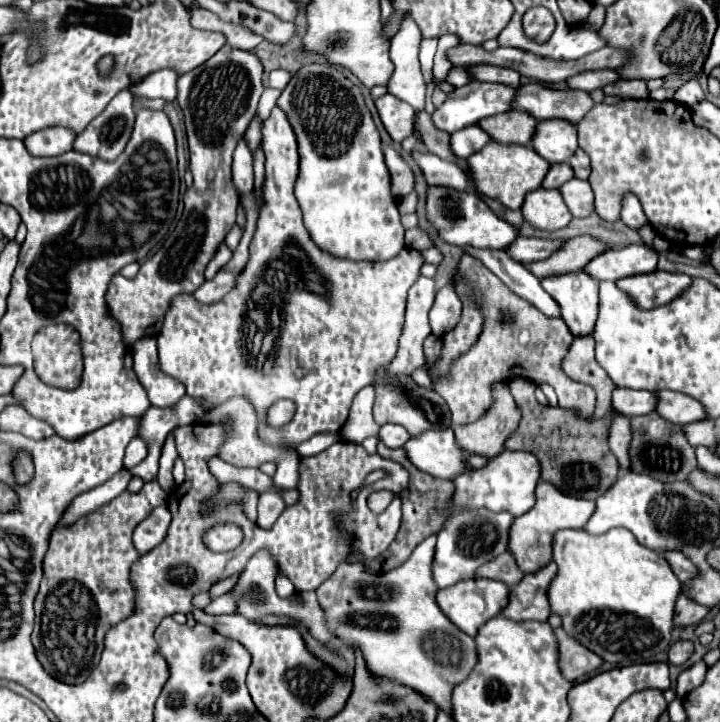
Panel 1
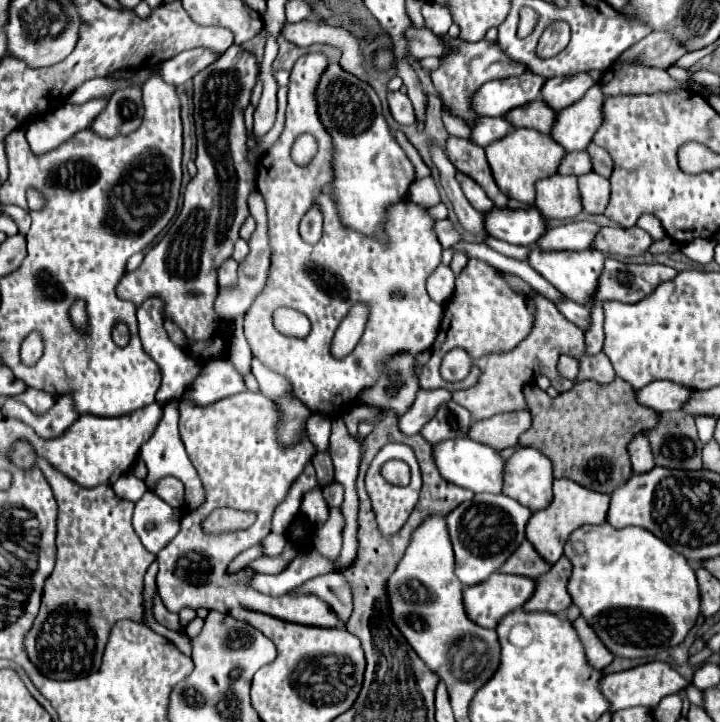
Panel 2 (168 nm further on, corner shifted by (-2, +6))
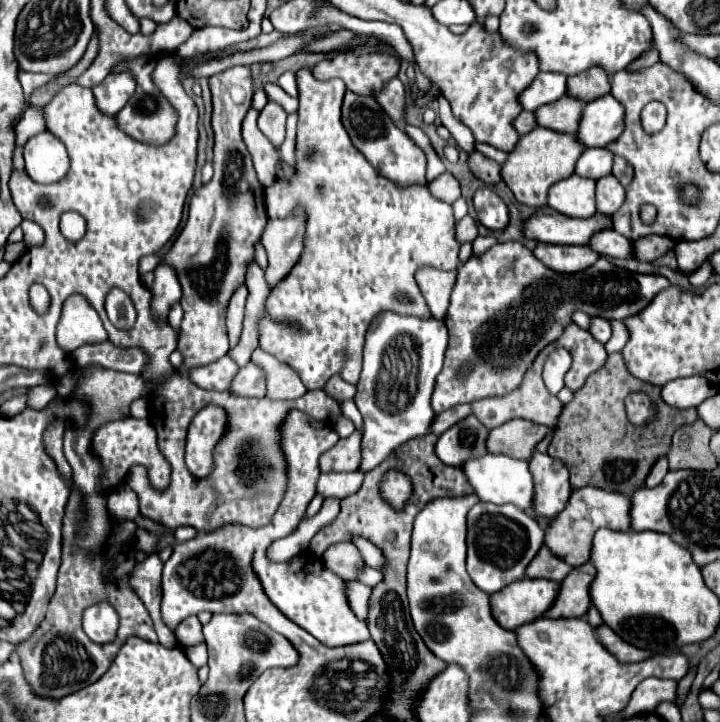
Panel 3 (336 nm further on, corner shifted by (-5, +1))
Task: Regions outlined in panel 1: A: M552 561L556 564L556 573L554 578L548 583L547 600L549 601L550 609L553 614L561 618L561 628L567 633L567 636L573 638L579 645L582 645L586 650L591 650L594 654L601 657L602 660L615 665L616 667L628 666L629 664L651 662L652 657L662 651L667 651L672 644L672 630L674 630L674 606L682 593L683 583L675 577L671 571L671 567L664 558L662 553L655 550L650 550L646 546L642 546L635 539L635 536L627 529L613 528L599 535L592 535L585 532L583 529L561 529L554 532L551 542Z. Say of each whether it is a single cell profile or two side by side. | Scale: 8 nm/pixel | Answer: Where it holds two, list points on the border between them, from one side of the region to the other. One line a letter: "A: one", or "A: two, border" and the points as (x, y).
A: one

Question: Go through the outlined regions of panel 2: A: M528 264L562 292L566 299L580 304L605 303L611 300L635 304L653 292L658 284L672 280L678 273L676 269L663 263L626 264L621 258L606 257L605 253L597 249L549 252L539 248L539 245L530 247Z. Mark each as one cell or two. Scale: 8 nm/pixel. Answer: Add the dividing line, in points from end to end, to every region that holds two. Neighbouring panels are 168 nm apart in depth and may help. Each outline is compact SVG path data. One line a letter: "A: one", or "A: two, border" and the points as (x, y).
A: two, border (606, 257), (592, 291), (592, 302)

